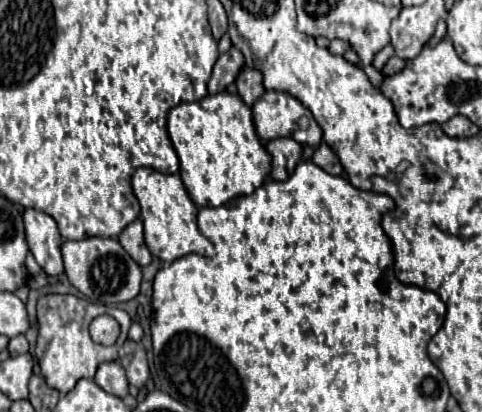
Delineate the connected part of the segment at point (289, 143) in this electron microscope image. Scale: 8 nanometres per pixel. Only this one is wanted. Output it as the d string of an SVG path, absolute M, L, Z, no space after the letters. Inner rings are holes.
M281 137L267 143L267 153L271 155L271 179L283 181L291 177L301 159L301 145L289 137Z

